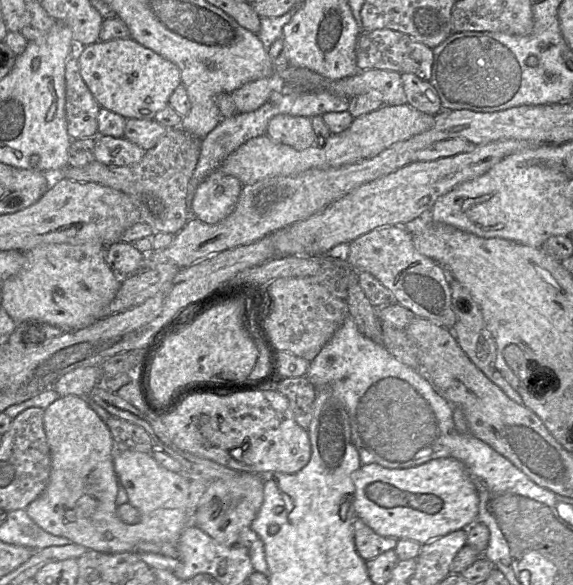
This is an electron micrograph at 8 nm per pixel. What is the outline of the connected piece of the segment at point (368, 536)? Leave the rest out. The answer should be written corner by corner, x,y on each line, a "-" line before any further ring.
362,519
354,523
355,546
359,555
369,561
380,554
395,549
398,539
377,534

